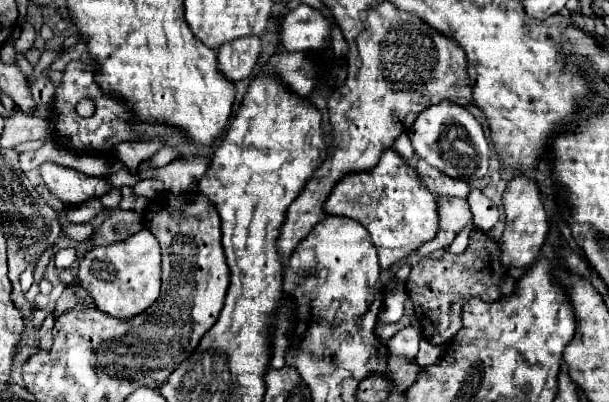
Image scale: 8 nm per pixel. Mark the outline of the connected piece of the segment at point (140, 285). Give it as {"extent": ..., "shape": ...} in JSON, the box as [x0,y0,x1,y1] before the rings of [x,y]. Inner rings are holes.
{"extent":[77,228,161,320],"shape":[[[143,228],[131,238],[89,250],[79,262],[77,280],[89,292],[95,306],[119,320],[133,318],[145,312],[157,298],[161,288],[161,248],[155,236]]]}

